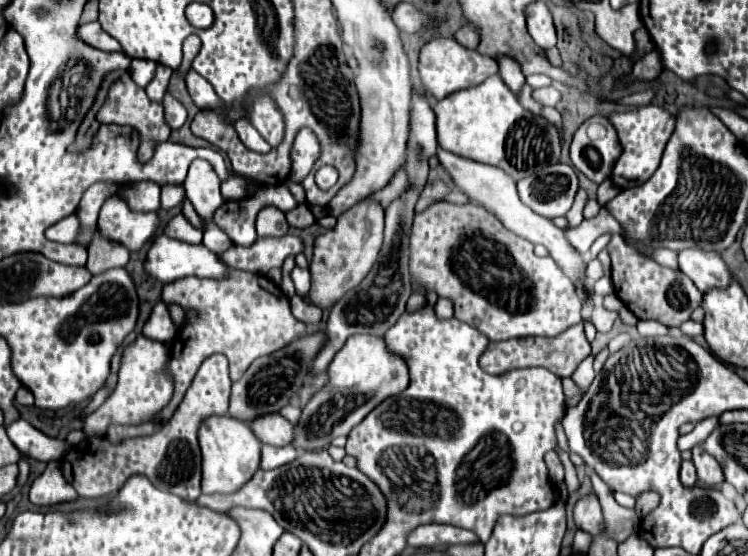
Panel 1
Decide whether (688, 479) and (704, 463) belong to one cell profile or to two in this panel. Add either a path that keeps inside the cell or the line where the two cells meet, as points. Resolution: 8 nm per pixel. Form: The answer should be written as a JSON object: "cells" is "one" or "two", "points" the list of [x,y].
{"cells":"two","points":[[692,460],[696,469],[698,484]]}

